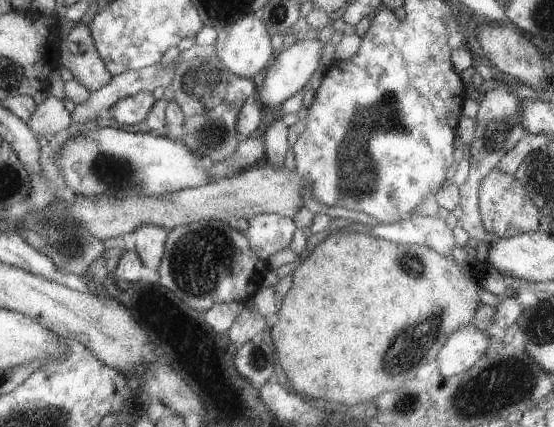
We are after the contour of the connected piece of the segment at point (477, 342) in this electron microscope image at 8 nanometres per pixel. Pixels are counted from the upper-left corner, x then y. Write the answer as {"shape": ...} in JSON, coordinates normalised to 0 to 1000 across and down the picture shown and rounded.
{"shape":[[[852,756],[814,780],[791,824],[787,850],[798,878],[827,876],[848,862],[877,827],[884,792]]]}

